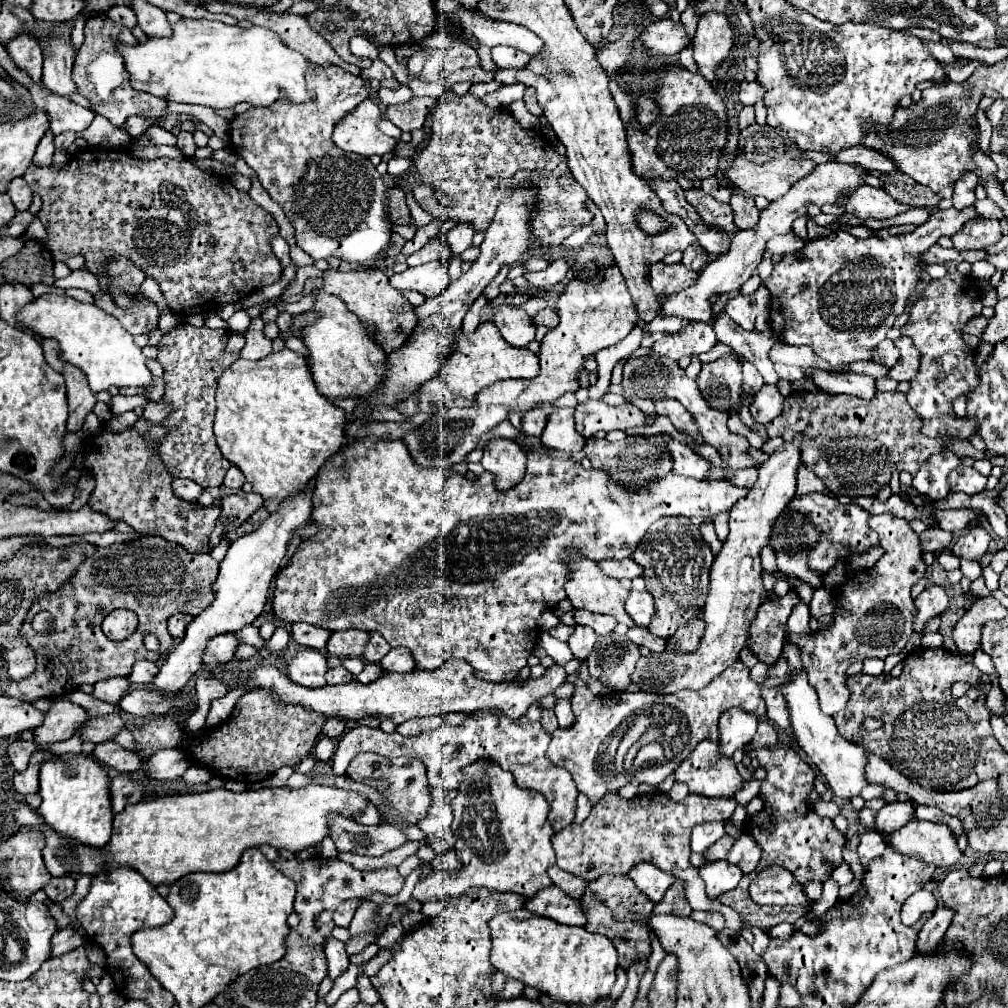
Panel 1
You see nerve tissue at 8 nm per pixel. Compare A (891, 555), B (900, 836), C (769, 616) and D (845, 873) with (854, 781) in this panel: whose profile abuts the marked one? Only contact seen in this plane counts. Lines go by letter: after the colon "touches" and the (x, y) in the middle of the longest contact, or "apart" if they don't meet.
A: touches (808, 680)
B: apart
C: touches (783, 648)
D: apart

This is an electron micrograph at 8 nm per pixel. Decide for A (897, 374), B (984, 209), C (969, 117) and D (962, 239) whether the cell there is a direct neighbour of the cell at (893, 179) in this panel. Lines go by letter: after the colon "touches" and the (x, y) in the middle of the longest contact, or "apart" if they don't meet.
A: apart
B: apart
C: touches (918, 182)
D: apart

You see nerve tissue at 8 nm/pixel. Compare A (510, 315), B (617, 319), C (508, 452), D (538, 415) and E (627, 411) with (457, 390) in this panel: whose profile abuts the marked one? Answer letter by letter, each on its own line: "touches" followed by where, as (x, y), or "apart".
A: touches (504, 337)
B: touches (491, 385)
C: apart
D: apart
E: apart

